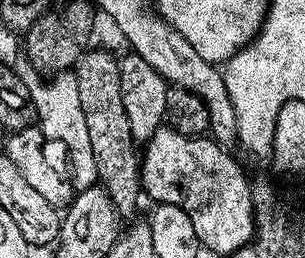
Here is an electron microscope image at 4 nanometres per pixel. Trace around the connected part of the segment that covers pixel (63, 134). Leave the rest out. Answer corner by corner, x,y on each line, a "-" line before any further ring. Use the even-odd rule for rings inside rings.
19,64
16,70
23,82
26,83
27,94
32,100
37,126
47,140
58,141
66,149
70,163
68,171
73,180
73,188
80,192
97,184
99,180
97,164
94,163
94,153
90,146
90,133
87,130
86,119
83,118
82,103
79,102
78,81
75,72
71,70
57,72
50,83
44,81
39,70
31,64
23,64

